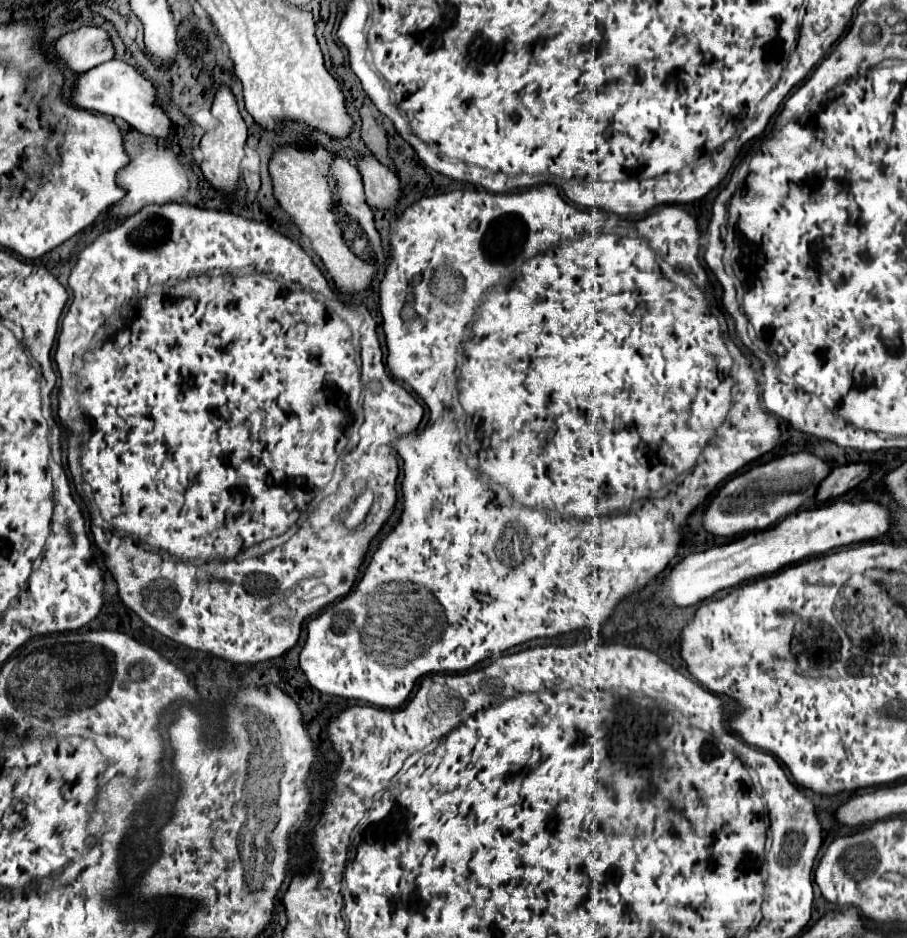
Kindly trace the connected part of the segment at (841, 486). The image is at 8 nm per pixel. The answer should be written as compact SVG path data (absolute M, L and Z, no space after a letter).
M845 464L839 468L833 468L827 478L821 480L817 492L815 492L815 502L825 502L829 498L837 498L857 486L861 480L865 480L871 472L869 464Z

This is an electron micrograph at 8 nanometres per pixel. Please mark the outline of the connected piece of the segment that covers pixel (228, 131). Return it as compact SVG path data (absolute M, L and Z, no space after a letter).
M221 86L219 92L215 94L213 100L213 108L211 114L217 118L217 128L207 132L201 138L201 152L203 152L203 160L201 160L201 172L205 176L205 180L219 192L223 194L233 194L243 178L241 178L241 162L245 158L245 140L247 140L247 124L241 118L239 110L237 110L237 102L231 94L229 88Z

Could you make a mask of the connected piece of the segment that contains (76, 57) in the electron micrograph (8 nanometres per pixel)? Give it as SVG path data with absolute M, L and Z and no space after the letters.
M81 26L55 40L53 54L73 72L83 74L89 68L113 58L113 44L105 30Z

